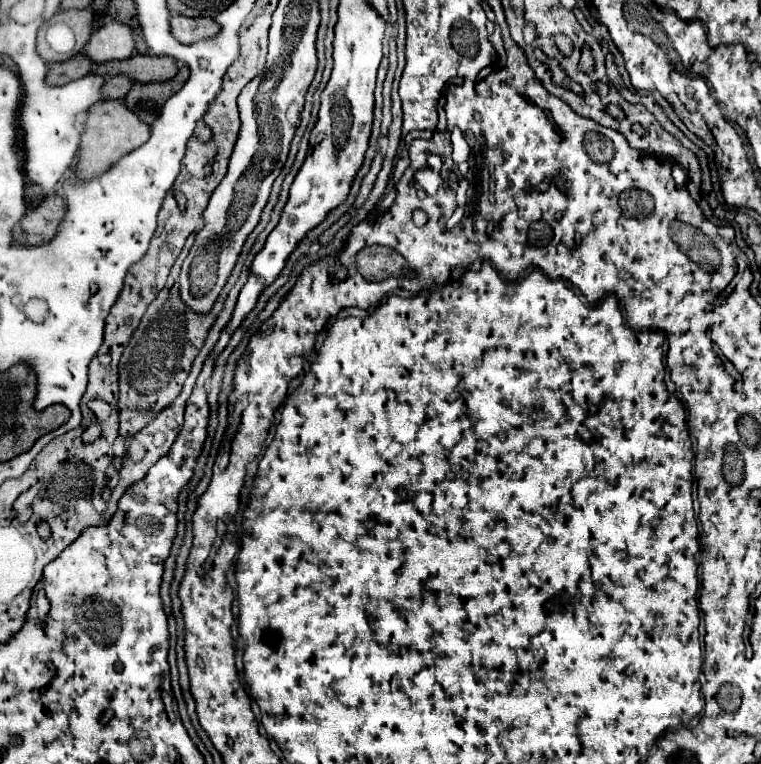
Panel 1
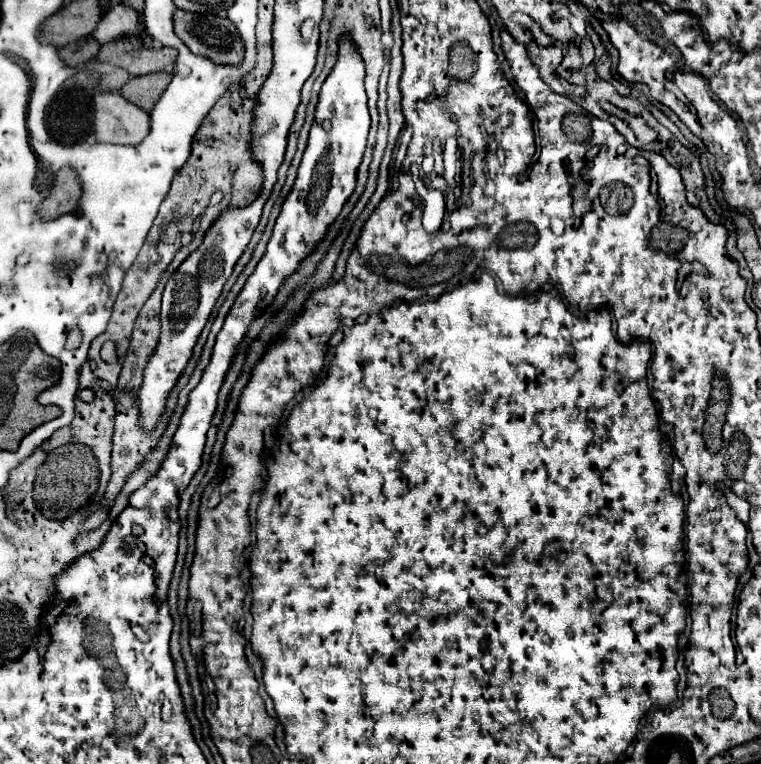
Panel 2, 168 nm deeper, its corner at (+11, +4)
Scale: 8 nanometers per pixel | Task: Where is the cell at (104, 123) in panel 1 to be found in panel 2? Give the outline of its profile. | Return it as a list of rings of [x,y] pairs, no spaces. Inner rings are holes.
[[[100,93],[94,97],[94,137],[96,141],[136,145],[150,131],[150,115],[120,93]]]

